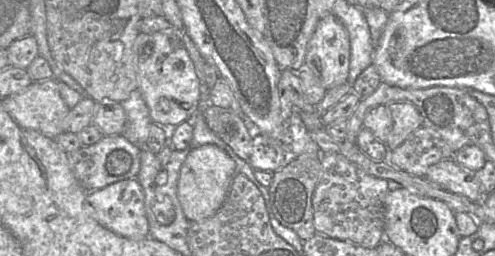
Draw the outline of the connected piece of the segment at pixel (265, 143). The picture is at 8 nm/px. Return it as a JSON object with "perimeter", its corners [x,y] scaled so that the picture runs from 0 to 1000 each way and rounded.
{"perimeter":[[[533,523],[509,531],[509,598],[501,617],[501,637],[513,664],[556,672],[584,633],[598,605],[588,586],[588,570]]]}

